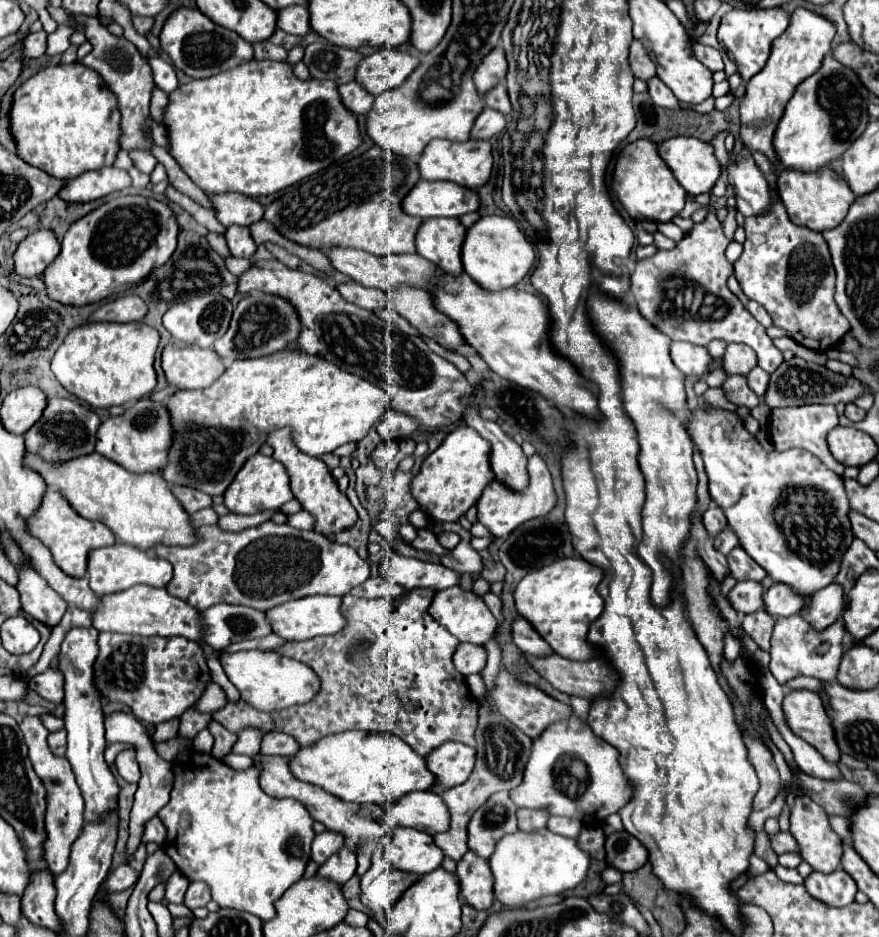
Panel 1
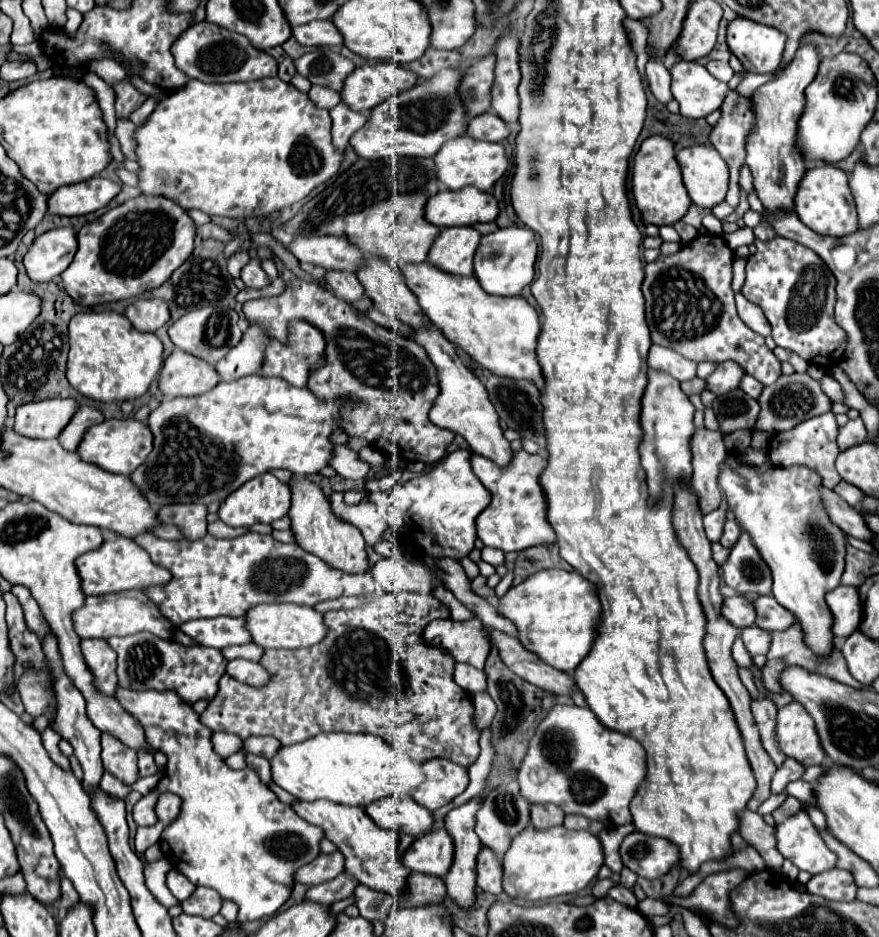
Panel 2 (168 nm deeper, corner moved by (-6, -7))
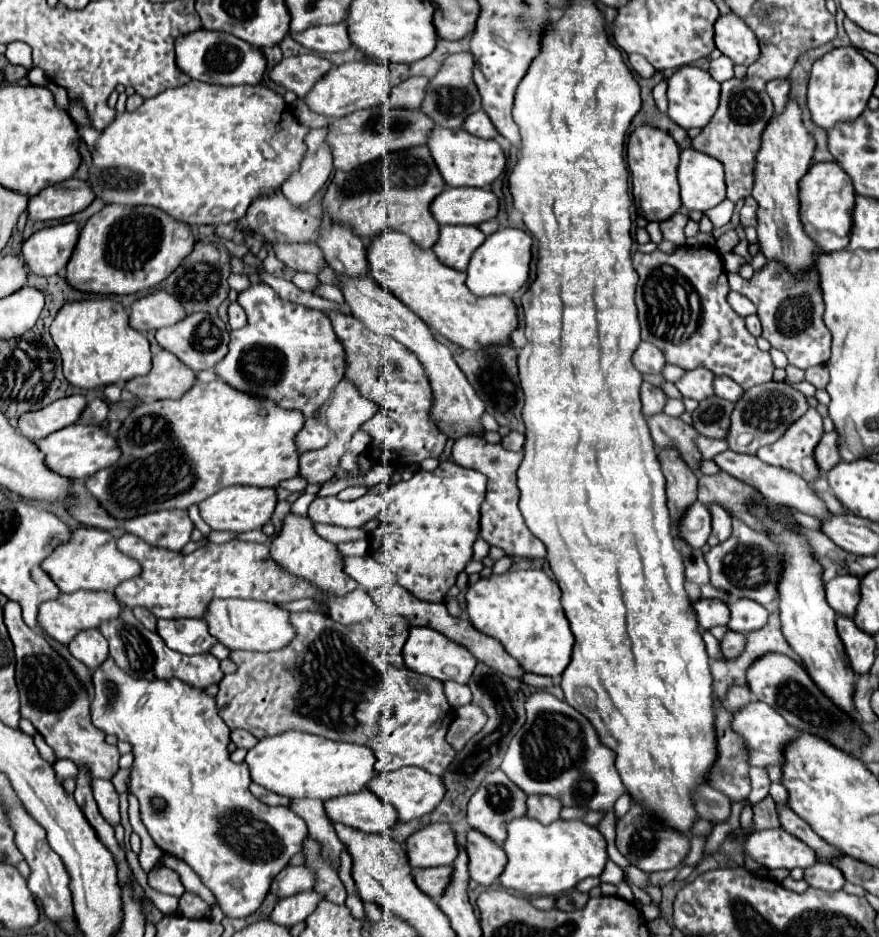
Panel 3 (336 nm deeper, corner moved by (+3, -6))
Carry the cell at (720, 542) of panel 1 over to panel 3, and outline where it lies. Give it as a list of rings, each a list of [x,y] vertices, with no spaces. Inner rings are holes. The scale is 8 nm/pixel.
[[[708,504],[708,510],[712,516],[712,534],[708,538],[708,544],[716,546],[730,536],[732,520],[730,520],[730,514],[724,512],[724,508],[720,508],[720,504]]]

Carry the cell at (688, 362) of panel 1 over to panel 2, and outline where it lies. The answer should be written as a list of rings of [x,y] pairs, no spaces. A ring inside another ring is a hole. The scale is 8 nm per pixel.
[[[651,345],[647,361],[649,361],[649,367],[667,371],[669,375],[677,377],[679,381],[687,381],[687,379],[693,379],[697,375],[697,363],[695,361],[681,357],[677,351],[663,347],[663,345]]]

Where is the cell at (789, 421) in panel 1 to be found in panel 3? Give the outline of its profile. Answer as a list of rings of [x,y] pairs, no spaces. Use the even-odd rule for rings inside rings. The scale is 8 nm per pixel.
[[[808,408],[808,412],[796,420],[796,424],[792,424],[792,428],[788,428],[780,440],[760,448],[758,458],[764,464],[790,470],[806,482],[812,482],[820,476],[814,462],[814,448],[822,434],[822,416],[816,412],[816,408]]]

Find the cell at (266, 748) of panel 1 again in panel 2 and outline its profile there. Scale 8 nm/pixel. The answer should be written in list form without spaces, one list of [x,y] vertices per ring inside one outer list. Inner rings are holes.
[[[249,737],[243,747],[249,751],[249,753],[255,753],[255,755],[261,755],[265,759],[273,759],[273,753],[277,753],[277,749],[281,747],[281,743],[275,739],[275,737]]]

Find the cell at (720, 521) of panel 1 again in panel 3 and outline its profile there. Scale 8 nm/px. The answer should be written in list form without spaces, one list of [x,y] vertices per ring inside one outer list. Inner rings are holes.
[[[700,502],[692,504],[692,508],[688,508],[688,512],[684,512],[684,520],[678,524],[676,536],[692,548],[702,548],[710,536],[708,508]]]

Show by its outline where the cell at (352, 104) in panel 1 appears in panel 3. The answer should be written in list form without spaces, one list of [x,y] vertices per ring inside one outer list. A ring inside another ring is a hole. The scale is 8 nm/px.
[[[328,128],[310,130],[306,134],[306,154],[300,168],[280,186],[280,192],[290,200],[292,206],[310,202],[332,172],[332,154],[326,144],[326,134]]]

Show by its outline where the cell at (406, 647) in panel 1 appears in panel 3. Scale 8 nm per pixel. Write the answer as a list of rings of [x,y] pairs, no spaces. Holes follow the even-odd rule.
[[[296,612],[290,614],[290,620],[294,620],[296,636],[288,646],[272,652],[230,652],[230,660],[238,670],[220,680],[220,692],[216,696],[218,714],[226,726],[248,730],[256,738],[298,730],[336,742],[368,744],[378,758],[378,774],[404,766],[418,766],[434,776],[442,776],[456,756],[446,742],[446,732],[454,714],[446,702],[444,684],[440,680],[430,680],[404,666],[402,646],[408,638],[408,622],[400,616],[392,616],[390,626],[380,618],[344,626],[318,612]]]

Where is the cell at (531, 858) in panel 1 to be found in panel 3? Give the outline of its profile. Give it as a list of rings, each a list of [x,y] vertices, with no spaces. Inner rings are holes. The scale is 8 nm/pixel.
[[[528,816],[516,818],[508,824],[504,850],[508,854],[508,864],[498,880],[504,888],[526,896],[556,896],[572,890],[580,880],[600,876],[608,860],[604,836],[598,828],[588,826],[582,820],[556,820],[544,826]]]

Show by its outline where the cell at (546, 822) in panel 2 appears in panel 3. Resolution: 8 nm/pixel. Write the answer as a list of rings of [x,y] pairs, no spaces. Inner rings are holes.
[[[528,796],[528,816],[540,820],[542,824],[552,824],[560,818],[562,804],[552,796]]]

